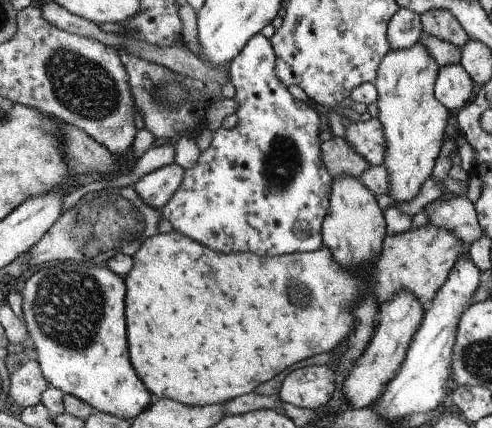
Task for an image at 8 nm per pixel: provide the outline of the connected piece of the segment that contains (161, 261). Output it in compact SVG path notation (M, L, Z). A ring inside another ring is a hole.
M430 224L385 237L381 252L367 270L361 270L360 268L357 270L345 270L336 260L333 260L332 252L324 245L320 249L311 252L294 252L279 256L261 256L254 252L221 254L180 232L158 233L152 237L147 237L142 242L141 247L132 256L132 269L124 277L127 289L125 295L125 320L130 361L144 385L149 389L149 392L151 394L154 393L159 398L176 400L187 406L223 404L235 397L252 393L260 383L266 383L266 381L276 377L281 371L292 367L294 363L298 363L302 359L309 359L313 355L320 355L320 353L334 355L348 339L351 331L355 330L357 319L353 310L367 296L373 296L378 303L378 309L380 304L389 302L400 292L410 292L416 299L419 299L422 305L427 306L436 297L437 291L446 283L452 266L462 254L467 254L466 245L459 239L456 239L455 234L450 233L447 229L437 228Z

